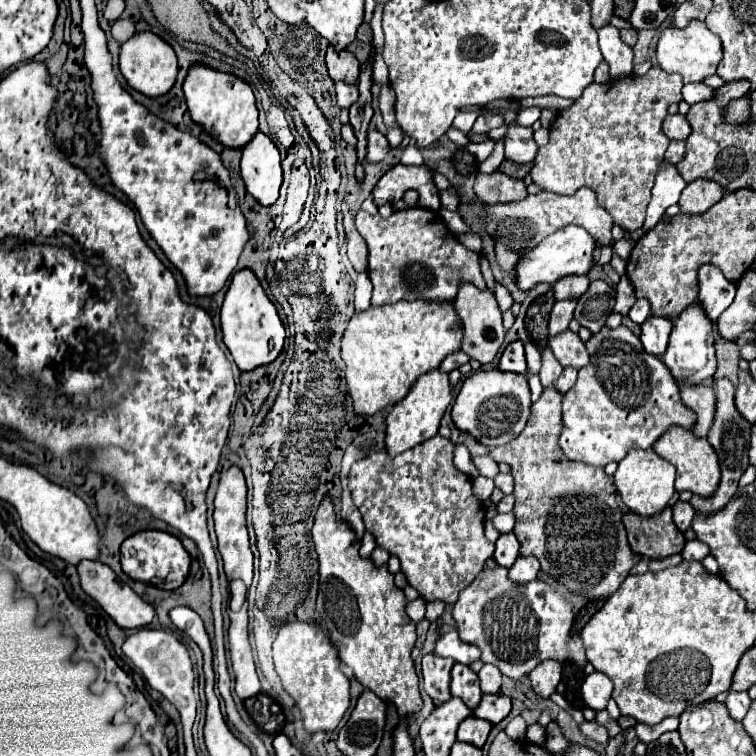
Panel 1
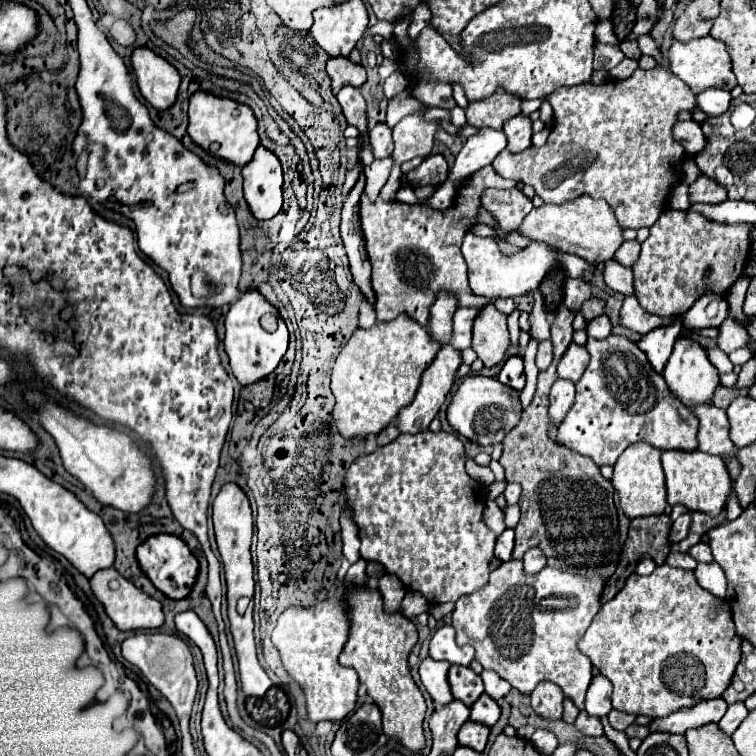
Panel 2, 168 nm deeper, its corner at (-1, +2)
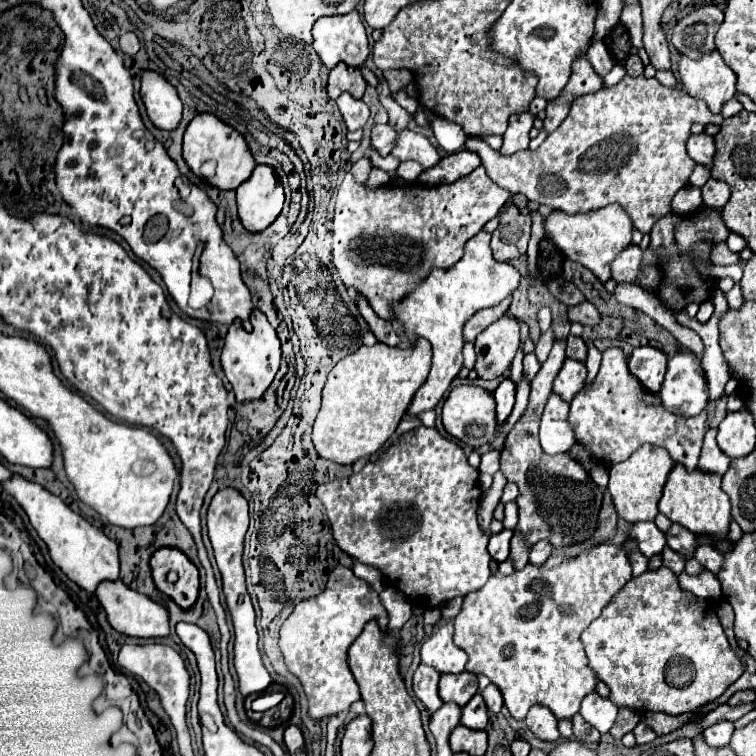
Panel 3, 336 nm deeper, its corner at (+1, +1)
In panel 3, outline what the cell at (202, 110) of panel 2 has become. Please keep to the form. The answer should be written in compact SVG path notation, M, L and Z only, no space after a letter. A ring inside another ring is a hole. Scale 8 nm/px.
M198 113L188 123L186 133L184 133L184 159L196 175L200 175L198 169L204 161L216 159L218 161L216 175L208 183L218 187L218 189L236 189L242 181L246 181L252 175L252 169L256 167L256 161L250 153L250 147L248 147L246 139L234 127L226 125L224 121L220 121L212 113Z

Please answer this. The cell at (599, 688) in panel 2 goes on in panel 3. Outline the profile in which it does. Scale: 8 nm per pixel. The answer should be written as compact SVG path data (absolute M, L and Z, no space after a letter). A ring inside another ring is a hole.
M592 691L588 697L584 697L582 707L580 707L580 715L590 725L594 725L600 733L610 731L610 727L614 725L614 719L616 719L616 711L618 711L618 707L610 699L598 695L598 691Z

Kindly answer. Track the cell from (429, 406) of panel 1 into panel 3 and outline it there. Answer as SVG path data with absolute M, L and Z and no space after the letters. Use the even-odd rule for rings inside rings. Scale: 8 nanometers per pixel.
M480 231L464 247L464 257L450 269L432 269L422 285L418 285L396 309L398 321L404 325L408 339L426 337L432 343L432 369L426 383L414 395L408 415L418 417L438 405L452 379L462 369L462 325L476 311L498 305L510 297L520 285L520 271L508 261L496 261L490 251L491 234Z

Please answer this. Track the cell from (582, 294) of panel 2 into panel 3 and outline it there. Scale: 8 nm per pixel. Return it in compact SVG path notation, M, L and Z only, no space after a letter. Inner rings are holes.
M582 301L582 303L574 305L574 307L568 307L568 319L578 321L582 325L598 325L600 313L590 301Z

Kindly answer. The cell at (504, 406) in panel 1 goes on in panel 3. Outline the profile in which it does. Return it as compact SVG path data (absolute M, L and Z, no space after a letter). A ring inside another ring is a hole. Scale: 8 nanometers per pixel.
M460 385L460 387L454 387L448 395L448 399L444 401L444 407L442 407L442 423L446 427L446 431L460 439L462 443L466 443L468 447L472 449L478 449L486 443L490 443L490 439L496 435L498 431L498 425L496 425L496 401L492 397L490 391L482 389L482 387L476 387L476 385Z

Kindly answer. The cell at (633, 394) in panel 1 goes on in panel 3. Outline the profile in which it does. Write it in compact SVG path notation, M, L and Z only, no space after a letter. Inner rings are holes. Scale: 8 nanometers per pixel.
M608 347L606 351L602 351L602 363L600 363L600 371L598 371L598 375L594 377L594 381L592 381L590 385L586 385L584 389L580 389L580 393L576 393L576 397L572 399L572 403L570 403L570 415L568 415L568 423L570 423L572 427L574 427L574 437L576 437L576 443L580 443L580 445L584 445L586 449L590 449L590 453L592 453L592 455L594 455L594 457L596 457L598 461L602 461L602 463L606 463L606 465L614 465L614 463L620 463L620 461L624 461L624 459L628 459L628 457L630 457L630 455L632 455L632 453L634 453L634 451L636 451L636 449L638 449L640 445L644 445L644 443L652 443L652 445L658 445L658 447L664 447L664 449L666 449L666 451L670 453L670 457L672 457L672 459L674 459L676 463L682 463L682 465L684 465L686 469L690 469L690 471L692 471L692 469L696 469L696 465L698 465L698 455L700 455L700 449L702 449L702 439L704 439L704 431L706 431L706 419L708 419L708 412L712 408L716 407L720 399L721 397L717 400L717 402L708 403L706 408L704 409L704 413L700 413L700 415L696 415L696 417L680 417L680 415L674 415L674 413L670 413L668 409L664 409L664 405L662 405L662 401L660 401L660 395L656 395L656 393L648 393L648 391L646 391L646 389L644 389L644 387L640 385L640 381L636 381L636 377L632 377L632 373L628 373L628 357L624 355L624 351L622 351L620 347Z

